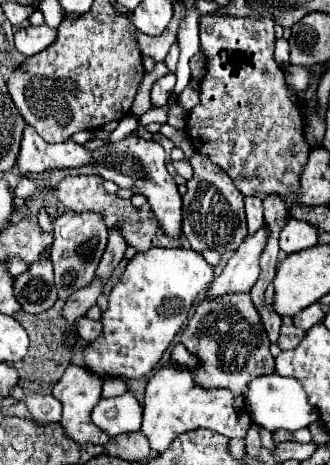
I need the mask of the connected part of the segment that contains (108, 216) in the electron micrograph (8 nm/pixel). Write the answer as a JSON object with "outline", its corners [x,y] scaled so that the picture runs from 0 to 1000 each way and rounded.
{"outline":[[[236,376],[236,381],[194,381],[170,406],[158,411],[158,419],[194,437],[212,454],[230,454],[230,458],[248,458],[248,454],[285,454],[285,458],[303,458],[315,467],[315,480],[321,488],[339,497],[339,492],[358,492],[370,501],[370,510],[382,514],[388,531],[406,531],[412,544],[436,544],[461,531],[545,531],[552,523],[545,518],[527,518],[527,514],[509,514],[497,505],[497,497],[485,492],[485,480],[479,471],[461,462],[461,454],[430,454],[430,449],[406,449],[394,441],[388,428],[364,428],[358,419],[327,419],[309,402],[309,381],[303,376]]]}

